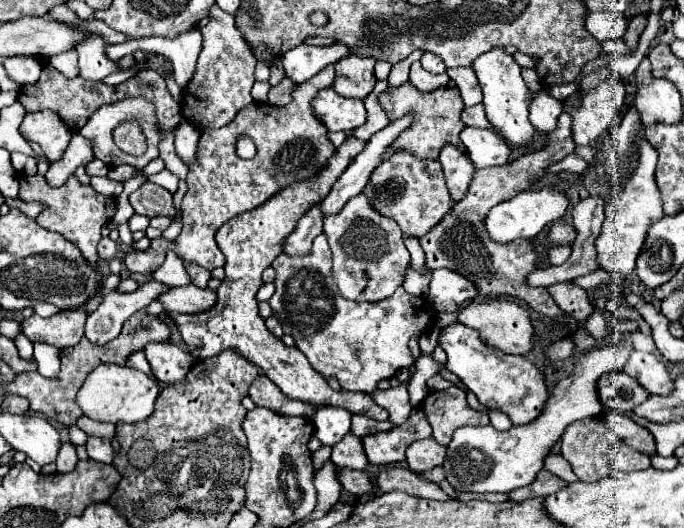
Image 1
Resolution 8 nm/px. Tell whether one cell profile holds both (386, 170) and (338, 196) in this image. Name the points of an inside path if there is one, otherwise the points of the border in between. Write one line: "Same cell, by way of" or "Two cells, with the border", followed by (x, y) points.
Two cells, with the border (361, 194), (363, 187), (365, 187), (367, 181), (370, 181), (369, 177), (377, 168), (377, 165), (384, 161), (390, 153)

